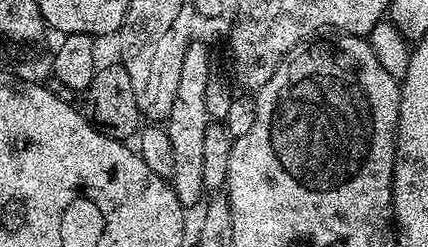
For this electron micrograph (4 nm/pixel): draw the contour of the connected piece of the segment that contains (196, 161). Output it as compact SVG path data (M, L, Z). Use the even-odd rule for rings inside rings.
M193 40L187 46L185 60L181 60L181 81L177 84L177 96L165 119L169 144L173 144L173 176L169 181L177 200L184 208L191 208L199 201L202 203L205 198L205 132L209 125L205 92L212 77L211 54L207 51L206 44Z

